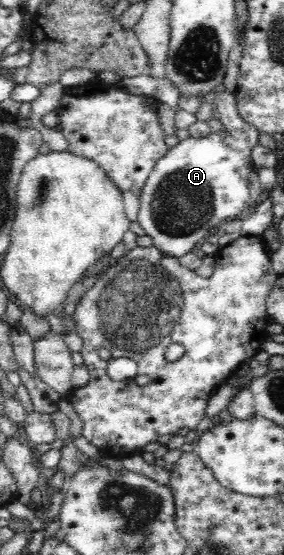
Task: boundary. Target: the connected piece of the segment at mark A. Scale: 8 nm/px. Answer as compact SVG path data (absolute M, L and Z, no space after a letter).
M229 91L216 93L214 99L214 117L224 124L224 129L216 133L213 129L199 138L190 136L180 140L162 157L148 175L144 187L139 194L140 209L137 222L144 233L150 235L152 243L165 254L182 257L195 251L208 236L212 227L219 227L223 223L236 219L250 207L250 185L248 184L248 162L252 162L252 149L258 143L260 136L258 128L249 124L239 114L235 95Z

